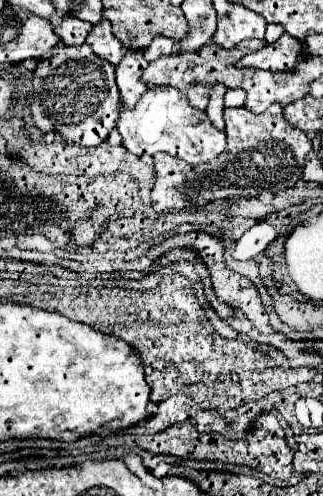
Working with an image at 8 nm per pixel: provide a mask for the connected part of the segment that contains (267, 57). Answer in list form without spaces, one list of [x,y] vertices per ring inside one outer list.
[[[283,34],[277,42],[267,44],[265,48],[247,54],[243,60],[237,62],[237,66],[253,66],[259,70],[269,70],[269,72],[283,72],[283,70],[293,70],[305,56],[307,56],[307,46],[299,42],[297,38]]]

